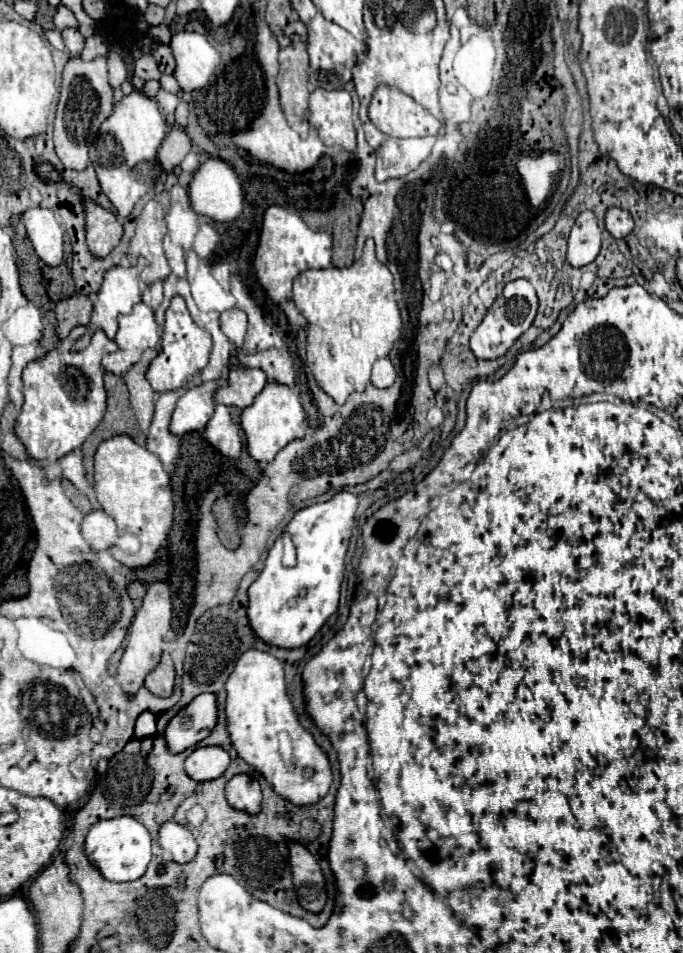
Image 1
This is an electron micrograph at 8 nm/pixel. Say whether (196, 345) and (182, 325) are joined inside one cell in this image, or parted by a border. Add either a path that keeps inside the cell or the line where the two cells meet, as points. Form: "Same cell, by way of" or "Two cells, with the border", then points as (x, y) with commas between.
Same cell, by way of (192, 336)

